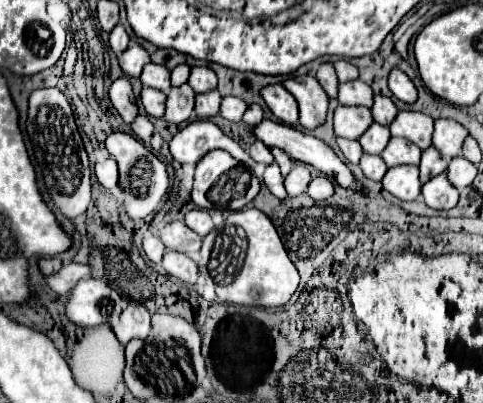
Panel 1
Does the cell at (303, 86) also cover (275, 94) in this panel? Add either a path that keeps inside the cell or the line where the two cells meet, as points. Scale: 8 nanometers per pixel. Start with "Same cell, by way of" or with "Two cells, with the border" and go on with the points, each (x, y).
Two cells, with the border (282, 84), (297, 100), (299, 110), (298, 122)

